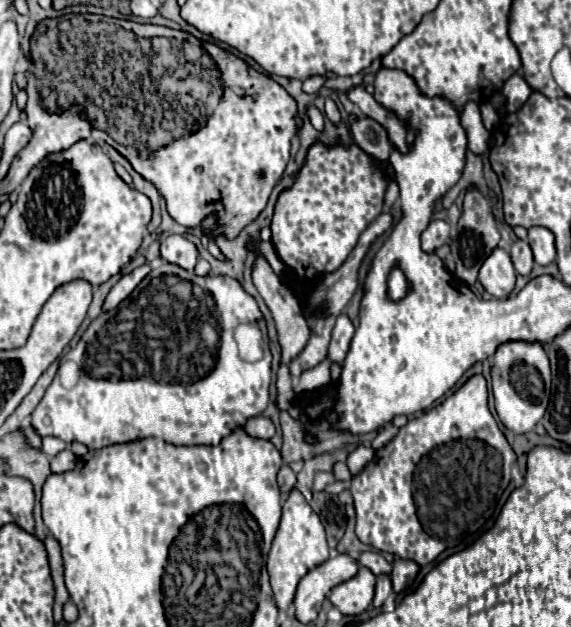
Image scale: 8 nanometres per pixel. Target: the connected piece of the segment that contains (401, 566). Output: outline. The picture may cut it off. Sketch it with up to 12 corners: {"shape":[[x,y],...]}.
{"shape":[[396,558],[392,564],[394,592],[404,592],[420,572],[412,560]]}

